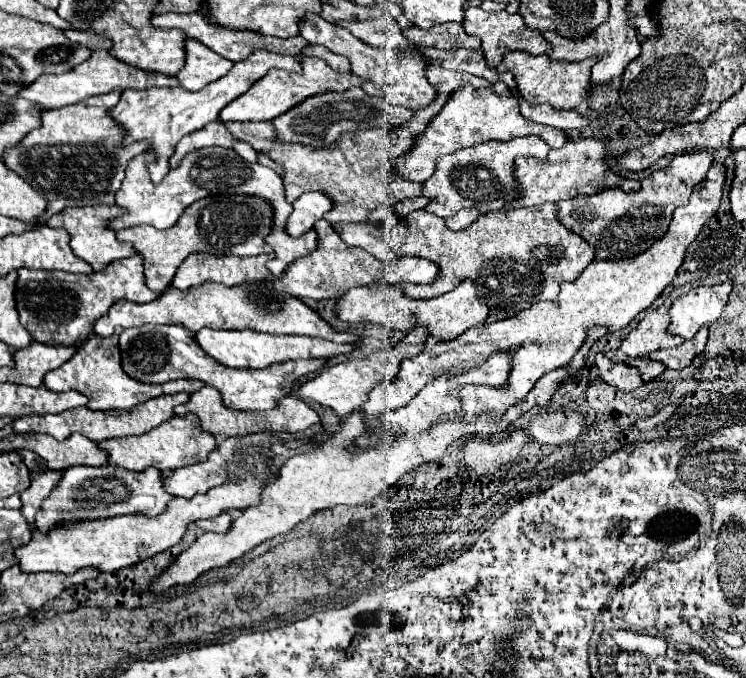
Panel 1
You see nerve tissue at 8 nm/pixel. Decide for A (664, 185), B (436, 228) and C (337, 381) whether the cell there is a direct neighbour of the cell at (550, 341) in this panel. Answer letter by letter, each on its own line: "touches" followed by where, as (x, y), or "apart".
A: touches (669, 223)
B: touches (556, 294)
C: touches (399, 367)

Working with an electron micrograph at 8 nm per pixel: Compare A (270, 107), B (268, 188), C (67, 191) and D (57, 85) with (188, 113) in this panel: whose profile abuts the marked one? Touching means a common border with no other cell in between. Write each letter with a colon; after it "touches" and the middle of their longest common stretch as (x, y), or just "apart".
A: touches (260, 78)
B: touches (149, 171)
C: touches (124, 128)
D: touches (150, 87)

